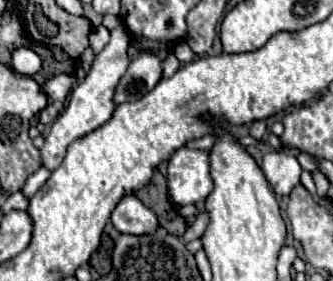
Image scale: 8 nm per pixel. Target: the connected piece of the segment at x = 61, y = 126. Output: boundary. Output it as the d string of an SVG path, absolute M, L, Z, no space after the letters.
M119 22L119 26L115 30L111 30L111 42L103 48L103 52L99 52L93 60L93 68L91 72L85 76L83 84L77 84L69 96L69 104L65 108L65 112L53 122L45 144L41 148L41 158L43 158L43 166L49 170L55 170L63 158L65 158L65 150L67 146L97 130L99 126L103 126L105 122L109 122L109 118L113 116L115 110L115 102L113 102L113 90L117 88L117 82L121 80L121 74L125 74L131 58L129 58L129 32L125 30L125 26Z

